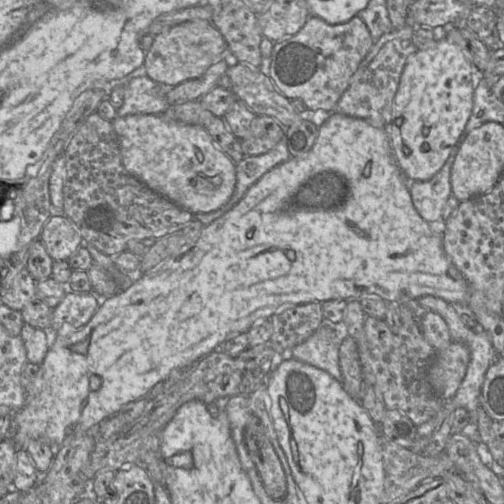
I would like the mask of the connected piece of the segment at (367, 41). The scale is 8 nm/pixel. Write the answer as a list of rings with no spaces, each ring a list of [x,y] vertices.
[[[312,15],[295,35],[274,43],[268,76],[290,100],[300,98],[311,110],[332,113],[373,43],[368,27],[358,15],[340,24],[329,24]]]

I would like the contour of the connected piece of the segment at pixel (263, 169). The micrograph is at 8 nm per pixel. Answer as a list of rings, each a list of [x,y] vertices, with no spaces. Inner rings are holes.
[[[286,136],[270,151],[256,156],[246,156],[236,164],[236,185],[230,200],[217,211],[225,207],[227,213],[265,173],[290,158]]]

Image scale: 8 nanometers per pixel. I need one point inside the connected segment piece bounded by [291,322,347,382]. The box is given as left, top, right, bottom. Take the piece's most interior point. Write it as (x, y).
(321, 350)

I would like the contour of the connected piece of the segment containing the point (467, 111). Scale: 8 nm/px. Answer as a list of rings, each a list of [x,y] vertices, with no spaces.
[[[446,37],[434,40],[432,44],[424,48],[418,49],[408,58],[401,73],[399,85],[393,99],[391,120],[384,126],[396,163],[407,181],[427,181],[431,179],[434,175],[436,175],[438,171],[442,168],[447,158],[449,157],[453,146],[456,144],[460,135],[462,134],[465,125],[471,115],[473,93],[475,87],[482,80],[482,78],[483,70],[478,69],[473,64],[473,62],[464,54],[461,48],[454,42],[447,40]]]

